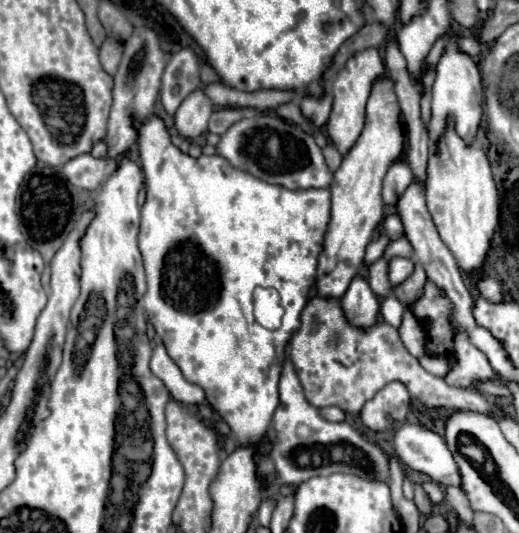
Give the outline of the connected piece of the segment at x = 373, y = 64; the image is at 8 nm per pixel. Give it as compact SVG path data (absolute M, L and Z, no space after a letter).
M368 48L362 50L358 54L354 54L346 66L340 70L338 78L332 84L332 96L334 96L334 104L332 104L332 114L330 120L326 124L330 142L336 144L336 148L340 148L340 154L346 156L348 150L354 146L354 142L358 140L364 124L366 124L366 102L368 96L372 92L372 84L382 78L386 74L386 68L378 56L376 48Z

